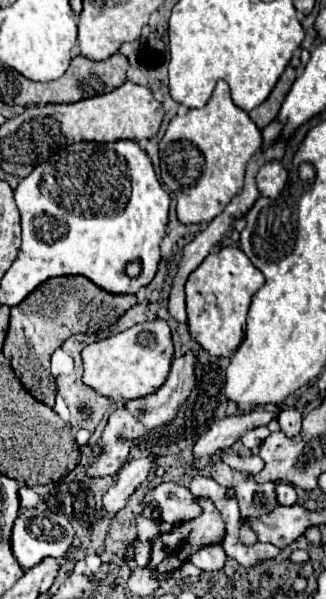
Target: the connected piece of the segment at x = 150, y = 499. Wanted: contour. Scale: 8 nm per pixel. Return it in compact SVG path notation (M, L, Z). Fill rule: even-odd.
M163 482L153 486L145 494L143 506L149 510L159 510L159 520L169 524L189 520L201 514L201 508L197 506L193 494L177 482Z

